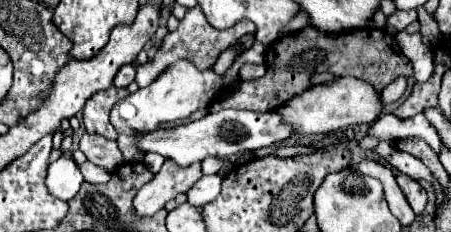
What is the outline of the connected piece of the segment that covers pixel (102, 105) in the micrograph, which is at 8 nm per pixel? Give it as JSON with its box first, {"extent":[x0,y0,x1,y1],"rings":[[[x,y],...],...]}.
{"extent":[83,86,129,140],"rings":[[[115,86],[95,92],[83,108],[83,128],[89,134],[99,134],[107,140],[115,140],[117,132],[113,132],[113,126],[109,124],[109,112],[119,100],[127,96],[129,96],[127,88],[115,88]]]}

